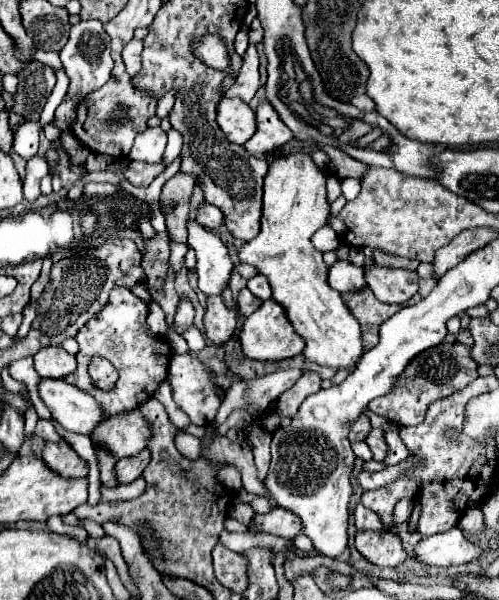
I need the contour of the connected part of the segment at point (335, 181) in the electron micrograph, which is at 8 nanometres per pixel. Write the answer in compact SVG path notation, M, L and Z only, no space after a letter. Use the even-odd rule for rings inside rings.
M327 176L327 200L333 202L337 196L341 196L341 178L339 176Z

